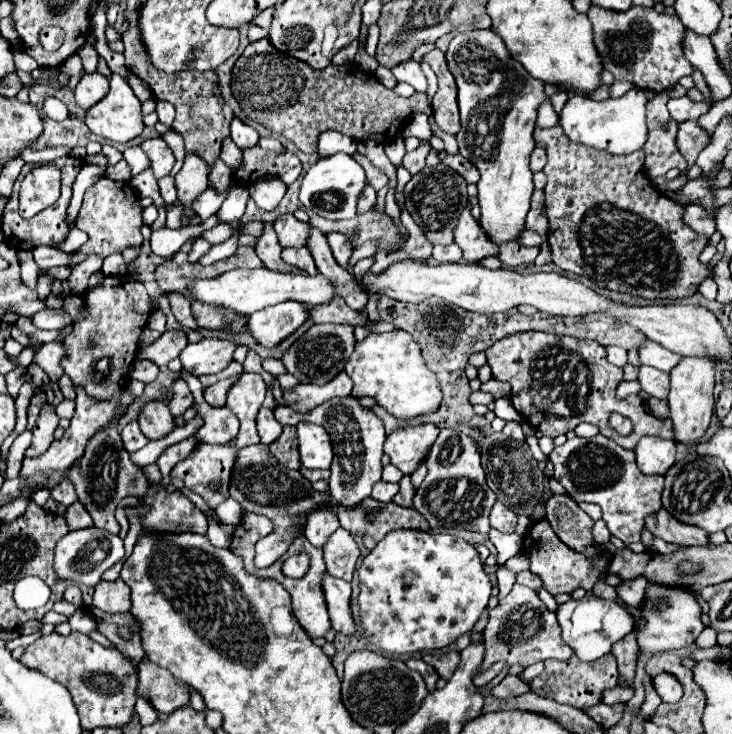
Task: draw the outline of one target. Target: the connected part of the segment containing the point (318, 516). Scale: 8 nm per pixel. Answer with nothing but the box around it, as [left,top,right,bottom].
[305,508,339,546]

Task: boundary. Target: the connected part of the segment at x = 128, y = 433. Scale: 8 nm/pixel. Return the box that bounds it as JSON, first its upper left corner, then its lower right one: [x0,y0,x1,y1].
[121,422,147,452]

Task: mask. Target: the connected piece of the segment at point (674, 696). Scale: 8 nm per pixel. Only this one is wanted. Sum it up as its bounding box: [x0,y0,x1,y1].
[653,672,679,704]

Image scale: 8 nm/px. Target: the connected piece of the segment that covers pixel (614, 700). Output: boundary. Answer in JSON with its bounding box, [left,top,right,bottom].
[603,686,633,704]

